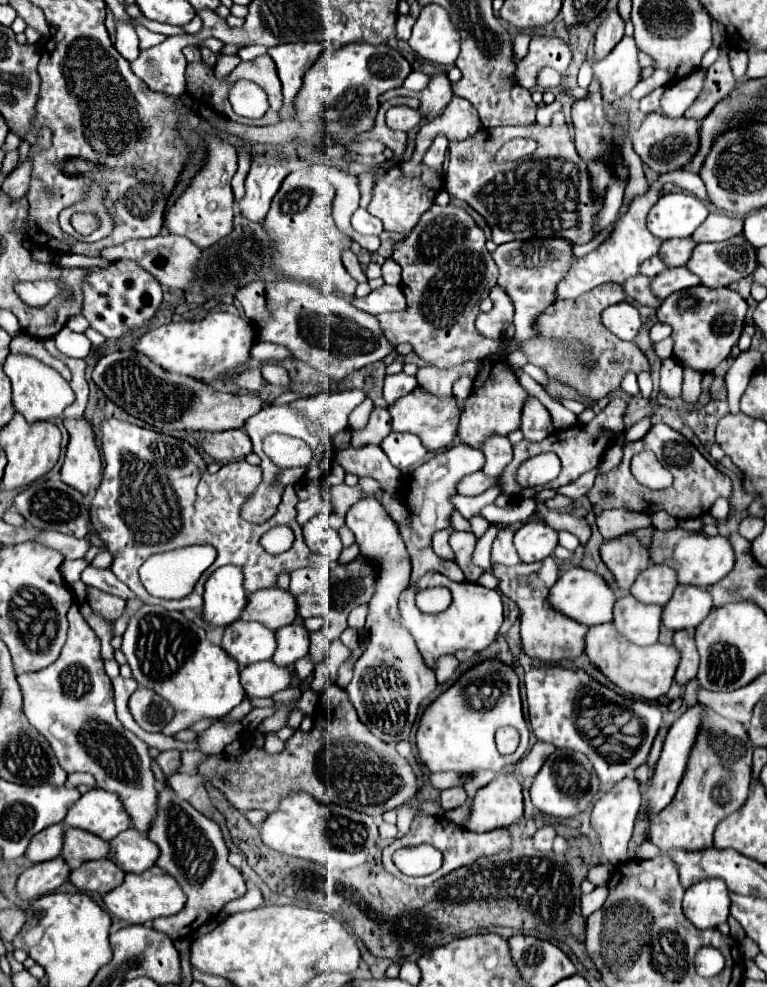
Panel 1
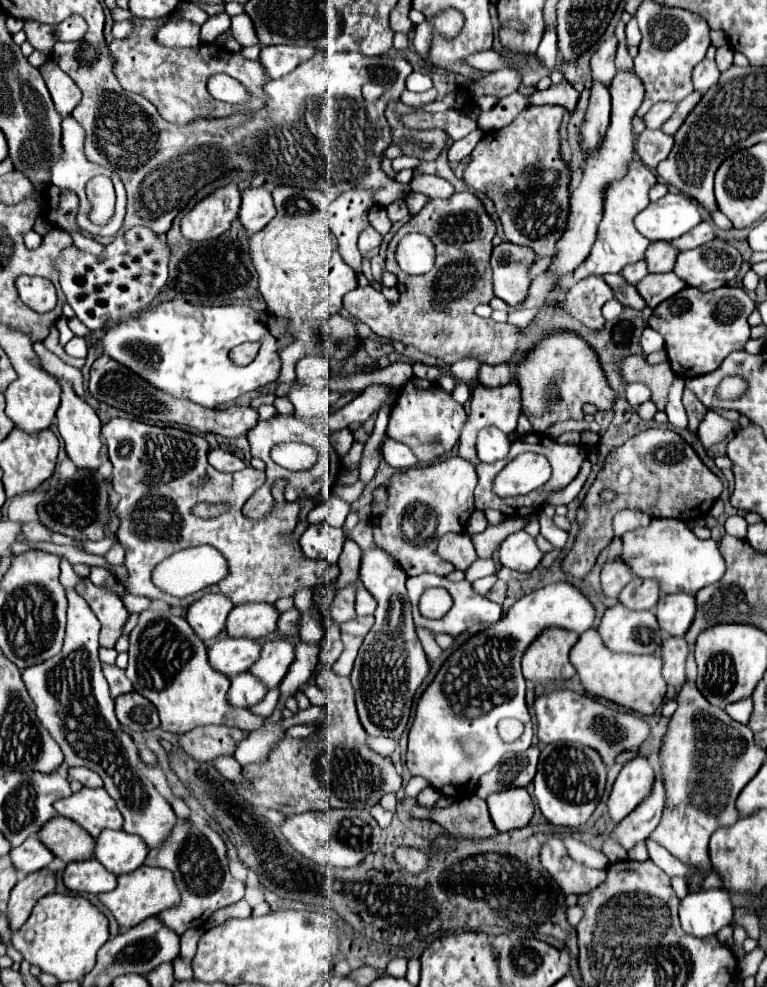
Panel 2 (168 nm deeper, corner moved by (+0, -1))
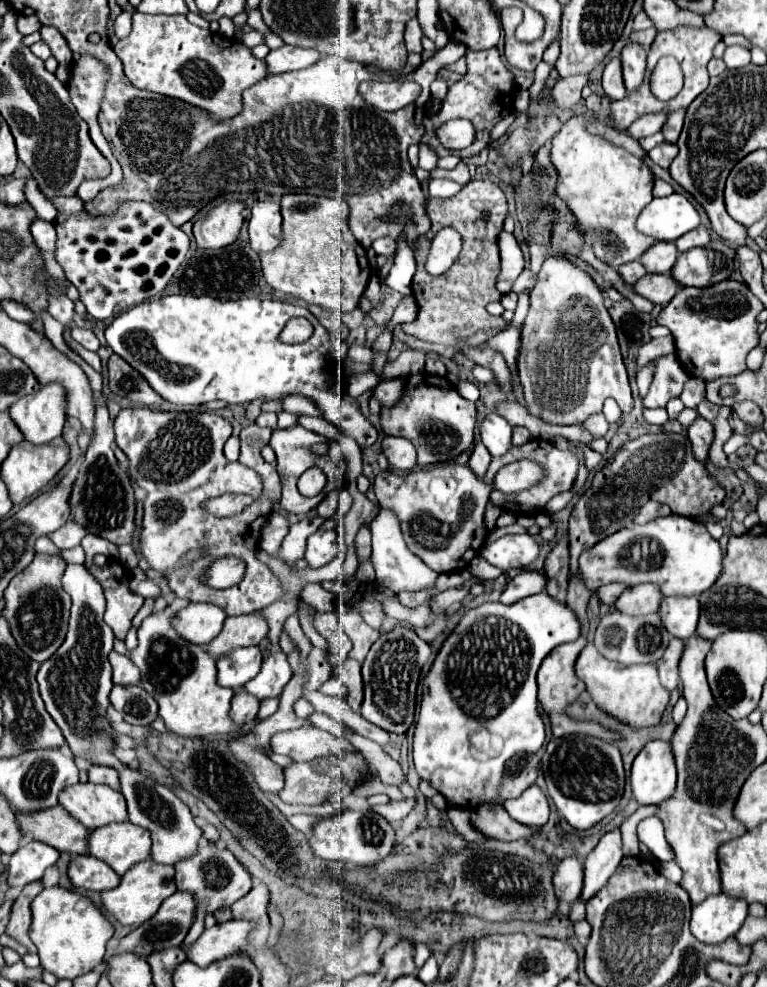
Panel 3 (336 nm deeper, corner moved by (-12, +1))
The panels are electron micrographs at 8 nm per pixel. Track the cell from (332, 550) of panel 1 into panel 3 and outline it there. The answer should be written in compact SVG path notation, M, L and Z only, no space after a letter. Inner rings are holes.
M319 528L307 538L305 560L309 568L321 568L337 556L337 532L333 528Z

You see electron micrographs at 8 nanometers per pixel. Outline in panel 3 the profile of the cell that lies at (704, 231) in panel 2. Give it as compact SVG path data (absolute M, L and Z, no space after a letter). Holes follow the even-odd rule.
M697 226L695 230L683 234L683 238L675 240L675 246L679 252L685 252L685 250L691 250L691 248L697 248L697 246L707 246L711 240L711 232L707 226Z

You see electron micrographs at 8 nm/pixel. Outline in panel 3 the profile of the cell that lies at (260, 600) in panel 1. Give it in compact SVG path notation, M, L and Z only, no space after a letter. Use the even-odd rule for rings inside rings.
M251 612L243 616L233 616L225 620L221 634L211 644L207 644L207 652L217 658L237 646L257 646L263 638L267 638L267 634L269 624L263 614Z

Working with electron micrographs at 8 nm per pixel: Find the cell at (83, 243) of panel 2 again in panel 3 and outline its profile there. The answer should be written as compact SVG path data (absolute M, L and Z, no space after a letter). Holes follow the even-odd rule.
M59 196L59 198L49 198L51 204L57 208L61 214L81 214L83 212L83 200L77 196Z

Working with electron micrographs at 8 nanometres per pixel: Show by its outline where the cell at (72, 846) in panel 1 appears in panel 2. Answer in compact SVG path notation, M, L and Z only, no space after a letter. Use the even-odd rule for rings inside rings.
M55 816L49 820L49 824L43 824L37 838L63 862L87 860L95 850L95 838L87 836L83 828L65 816Z

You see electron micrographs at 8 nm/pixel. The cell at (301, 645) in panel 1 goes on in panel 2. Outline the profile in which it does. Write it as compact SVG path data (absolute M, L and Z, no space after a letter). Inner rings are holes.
M271 638L263 644L259 660L249 668L249 672L265 686L265 688L277 688L283 676L287 674L287 668L291 666L291 660L295 658L295 646L285 638Z

